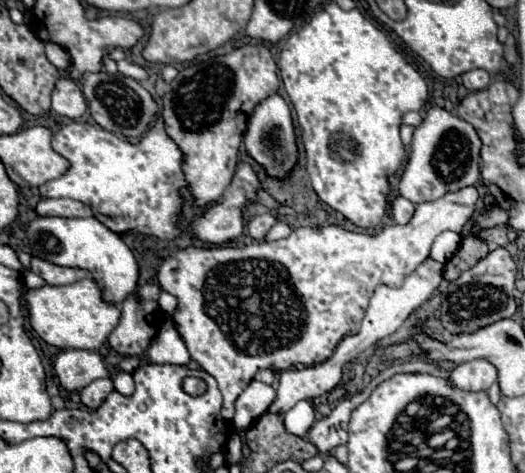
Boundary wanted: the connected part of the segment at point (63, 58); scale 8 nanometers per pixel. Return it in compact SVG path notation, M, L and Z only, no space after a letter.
M47 44L45 46L45 50L47 50L47 58L49 58L49 62L55 66L55 68L65 68L65 66L69 66L69 54L67 54L67 50L65 48L61 48L59 44Z

